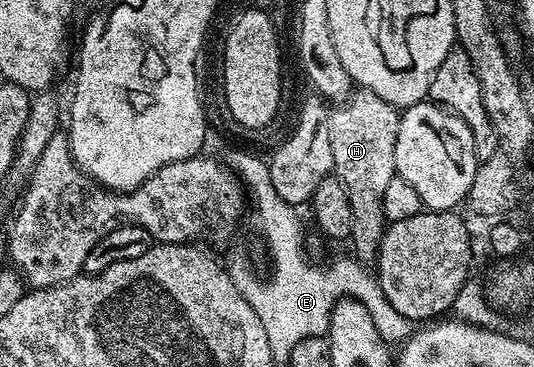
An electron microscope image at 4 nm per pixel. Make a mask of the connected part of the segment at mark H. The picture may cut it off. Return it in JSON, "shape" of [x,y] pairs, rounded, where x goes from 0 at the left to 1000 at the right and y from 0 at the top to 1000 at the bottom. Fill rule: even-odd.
{"shape":[[[680,243],[661,245],[642,281],[624,289],[614,308],[622,466],[637,485],[655,537],[655,583],[663,591],[655,670],[667,681],[661,684],[665,703],[684,722],[702,719],[719,643],[723,599],[715,537],[723,526],[723,504],[730,504],[743,477],[738,395],[745,387],[749,319],[751,305],[743,292],[715,275],[708,253]]]}

